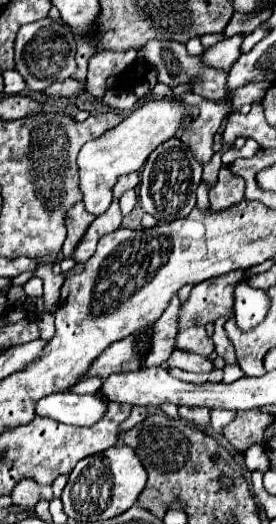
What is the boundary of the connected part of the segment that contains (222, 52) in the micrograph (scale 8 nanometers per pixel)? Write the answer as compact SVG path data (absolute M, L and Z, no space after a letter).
M243 35L225 37L223 41L219 41L217 45L213 45L203 53L203 61L217 69L231 69L233 61L237 61L237 57L241 55L241 49L239 49L241 41L243 41Z

